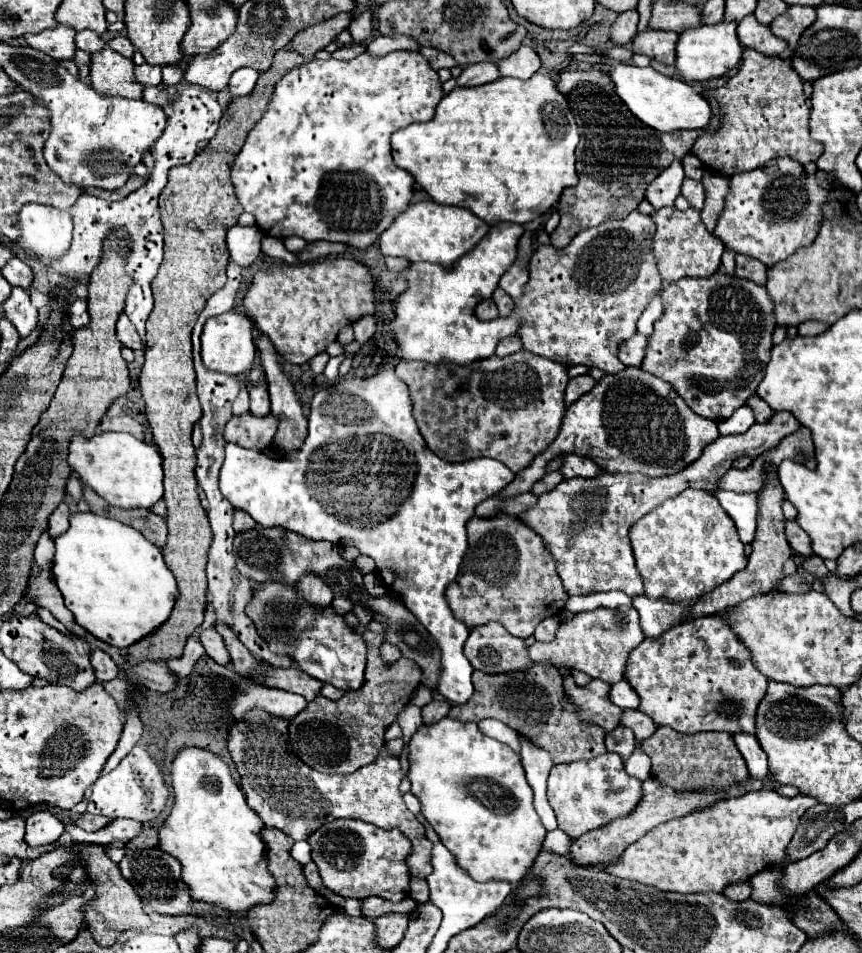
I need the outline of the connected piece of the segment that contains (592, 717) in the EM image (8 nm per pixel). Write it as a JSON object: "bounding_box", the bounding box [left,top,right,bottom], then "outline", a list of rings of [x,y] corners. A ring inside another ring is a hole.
{"bounding_box":[563,674,623,732],"outline":[[[567,674],[563,678],[563,688],[583,722],[597,724],[605,732],[611,732],[615,726],[619,726],[619,714],[623,710],[609,700],[611,684],[603,680],[591,680],[585,686],[577,686],[573,676]]]}

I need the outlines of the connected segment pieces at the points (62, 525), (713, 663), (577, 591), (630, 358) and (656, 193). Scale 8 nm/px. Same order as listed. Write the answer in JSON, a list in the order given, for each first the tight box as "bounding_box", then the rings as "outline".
[{"bounding_box":[49,502,69,538],"outline":[[[61,502],[57,508],[55,508],[55,512],[49,516],[49,536],[51,538],[57,538],[59,534],[63,534],[67,528],[69,528],[69,508],[67,508],[67,504],[65,502]]]},{"bounding_box":[625,614,767,734],"outline":[[[713,614],[713,616],[703,616],[703,618],[695,618],[695,620],[689,620],[689,624],[681,622],[677,626],[671,626],[669,630],[665,630],[659,638],[645,638],[641,642],[639,648],[635,648],[631,654],[629,654],[629,660],[627,660],[627,668],[625,668],[625,680],[631,684],[631,688],[639,694],[641,698],[641,704],[639,704],[639,710],[647,716],[651,716],[659,726],[671,726],[673,730],[677,732],[683,732],[683,734],[695,734],[695,732],[729,732],[729,734],[737,734],[737,732],[749,732],[749,734],[755,734],[755,712],[757,712],[757,706],[759,702],[763,700],[765,692],[767,692],[767,678],[755,668],[753,660],[751,660],[751,652],[741,644],[741,640],[737,638],[737,634],[731,630],[729,622],[723,618],[723,614]]]},{"bounding_box":[519,412,801,598],"outline":[[[775,412],[771,422],[753,424],[745,434],[721,436],[719,440],[709,444],[691,466],[671,476],[647,478],[643,474],[601,472],[593,478],[563,480],[551,492],[541,494],[537,504],[531,506],[531,510],[519,514],[519,518],[543,538],[545,546],[555,558],[557,572],[567,594],[585,596],[593,592],[621,590],[627,596],[635,598],[643,594],[643,580],[635,568],[635,558],[629,546],[629,528],[649,510],[669,498],[679,496],[687,488],[715,492],[719,474],[725,474],[731,468],[733,460],[741,456],[757,458],[799,428],[801,424],[791,412]]]},{"bounding_box":[619,332,647,368],"outline":[[[639,332],[629,338],[627,342],[623,342],[619,346],[619,360],[625,364],[625,366],[635,366],[639,368],[641,362],[643,362],[643,356],[645,356],[645,346],[647,346],[647,338],[643,338]]]},{"bounding_box":[645,162,683,210],"outline":[[[673,162],[663,174],[659,174],[647,188],[645,198],[659,210],[665,206],[673,206],[675,198],[681,194],[681,182],[683,182],[683,166],[681,162]]]}]

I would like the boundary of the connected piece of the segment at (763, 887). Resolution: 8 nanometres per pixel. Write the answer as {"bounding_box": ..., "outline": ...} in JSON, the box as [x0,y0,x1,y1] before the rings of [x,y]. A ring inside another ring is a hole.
{"bounding_box":[749,868,791,902],"outline":[[[767,868],[767,870],[761,870],[759,874],[755,874],[749,882],[753,886],[753,894],[751,898],[757,900],[757,902],[783,902],[785,900],[791,900],[791,896],[783,894],[783,890],[779,888],[779,878],[781,878],[781,870],[777,868]]]}

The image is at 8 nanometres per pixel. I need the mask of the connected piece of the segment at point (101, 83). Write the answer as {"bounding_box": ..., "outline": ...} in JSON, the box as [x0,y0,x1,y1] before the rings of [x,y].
{"bounding_box":[91,46,143,98],"outline":[[[105,46],[91,56],[91,86],[105,96],[143,98],[143,84],[135,82],[133,60],[123,58],[119,52]]]}

